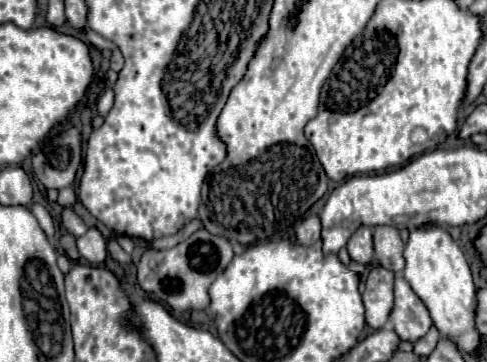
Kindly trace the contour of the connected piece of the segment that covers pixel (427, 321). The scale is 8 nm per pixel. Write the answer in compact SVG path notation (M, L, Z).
M401 276L395 278L395 304L389 320L401 342L417 342L433 326L425 304Z

